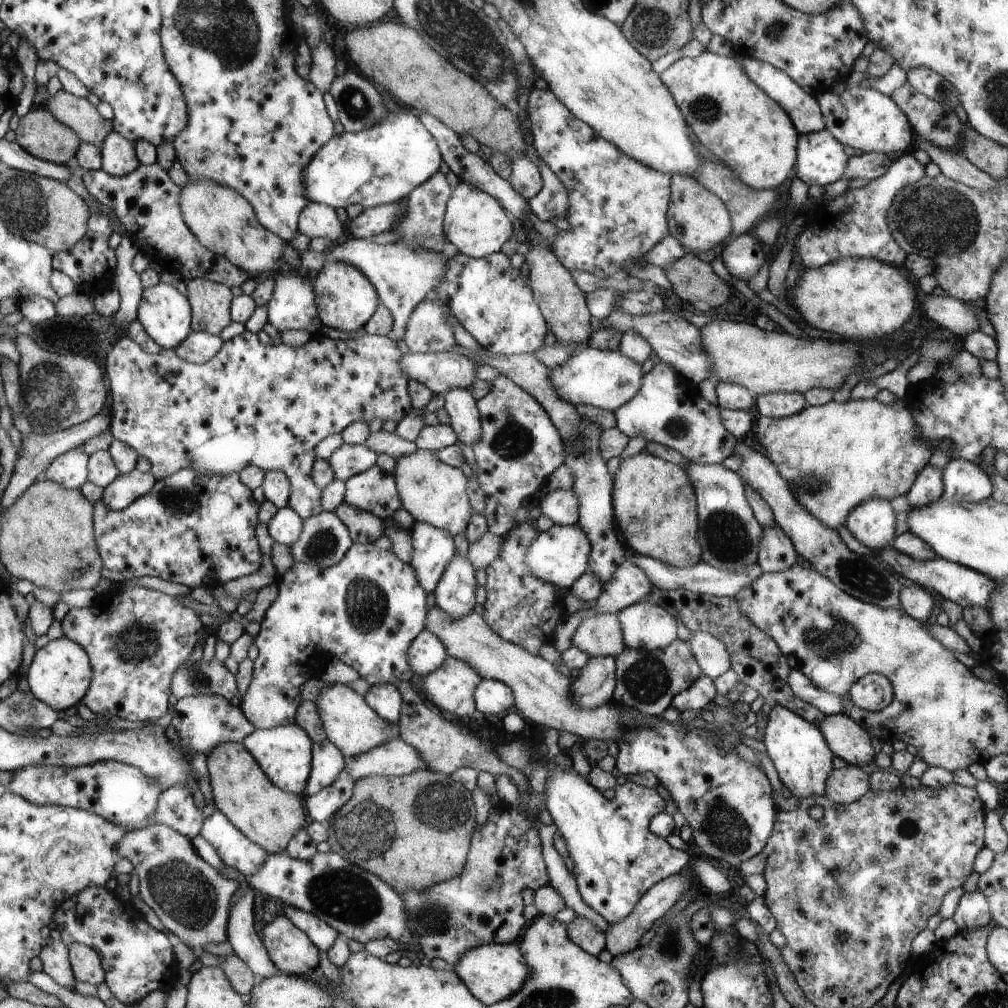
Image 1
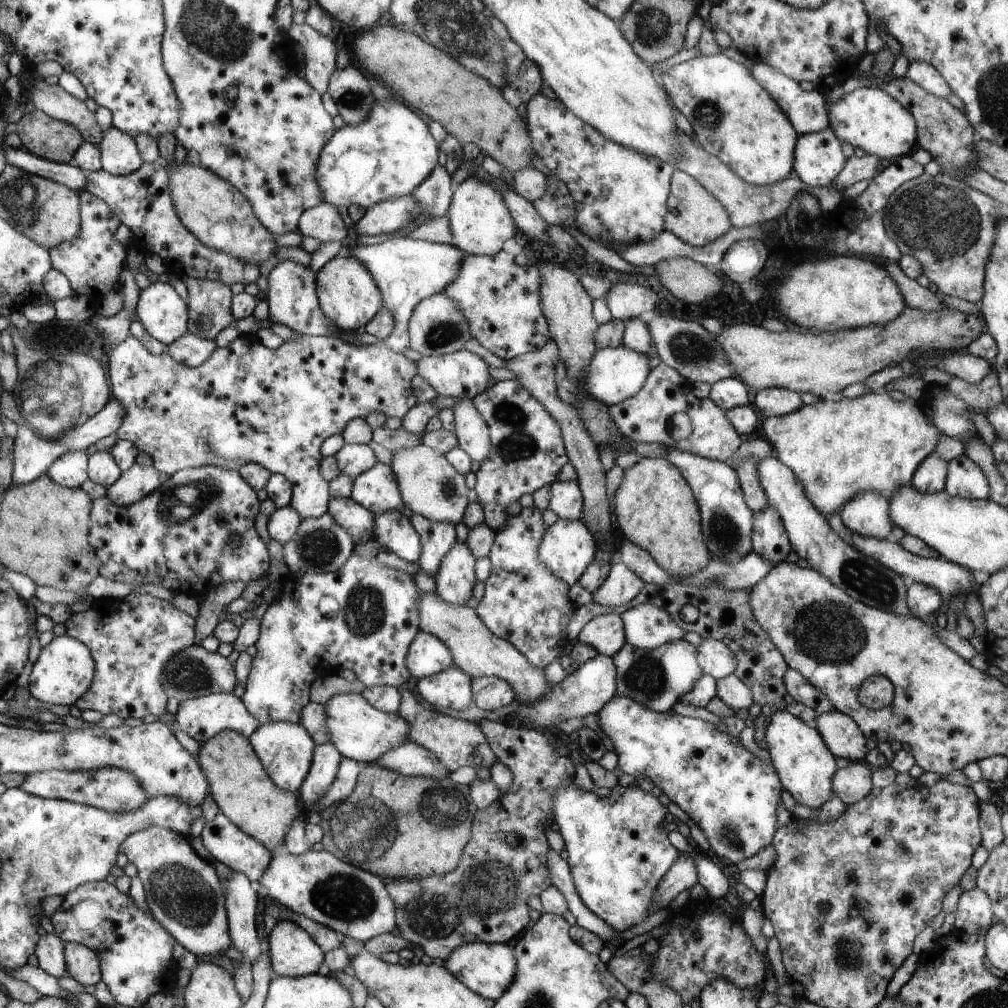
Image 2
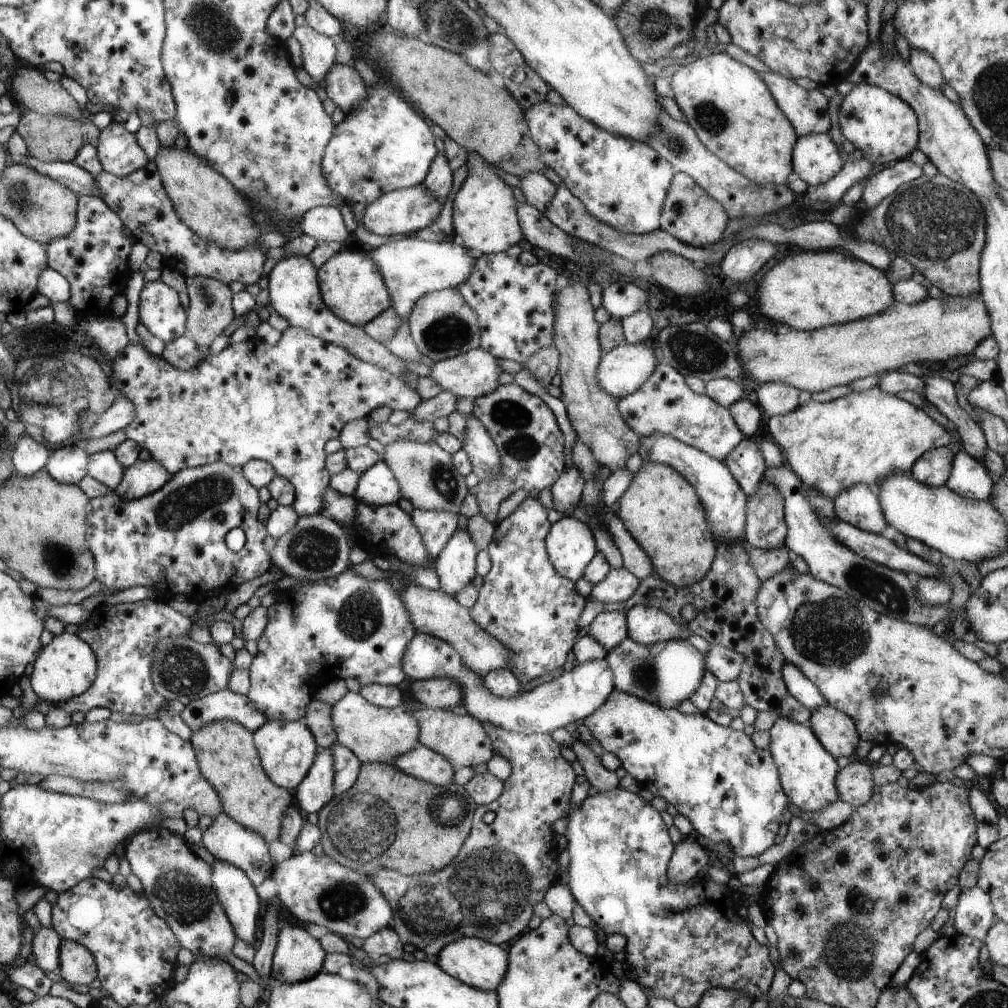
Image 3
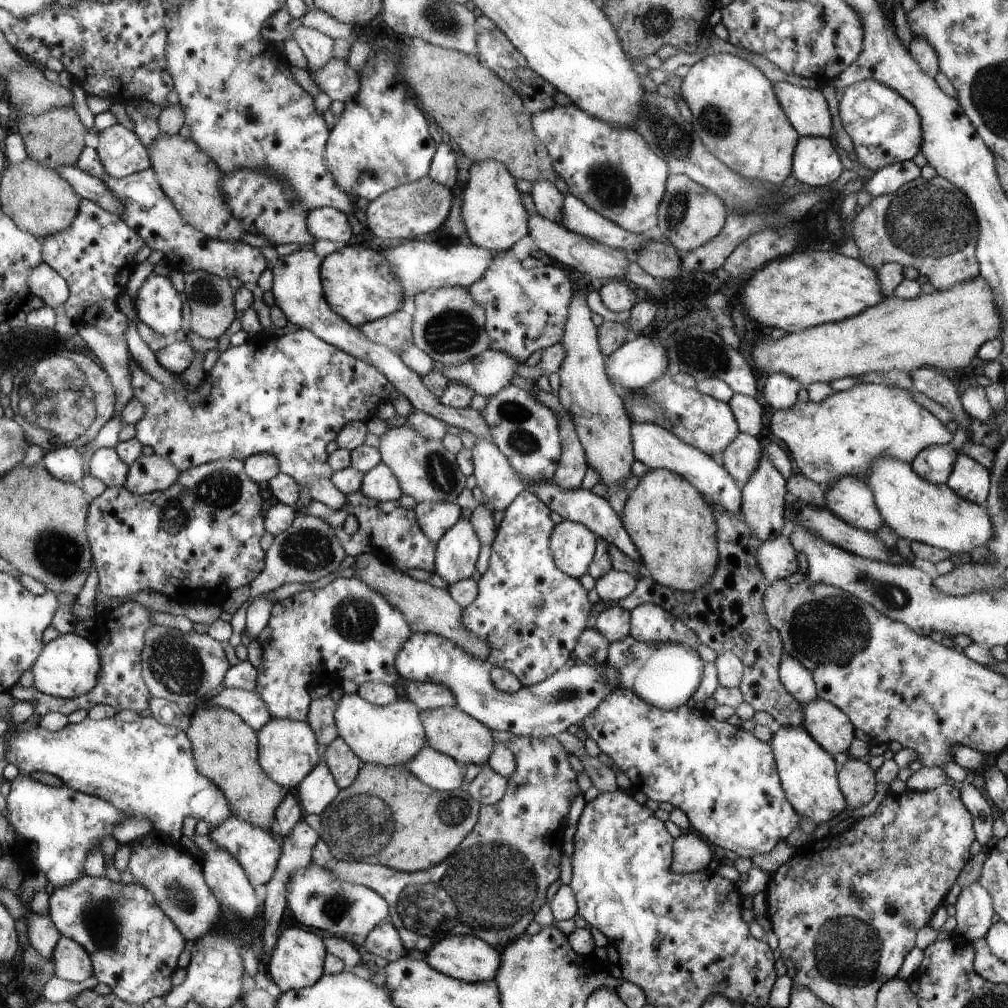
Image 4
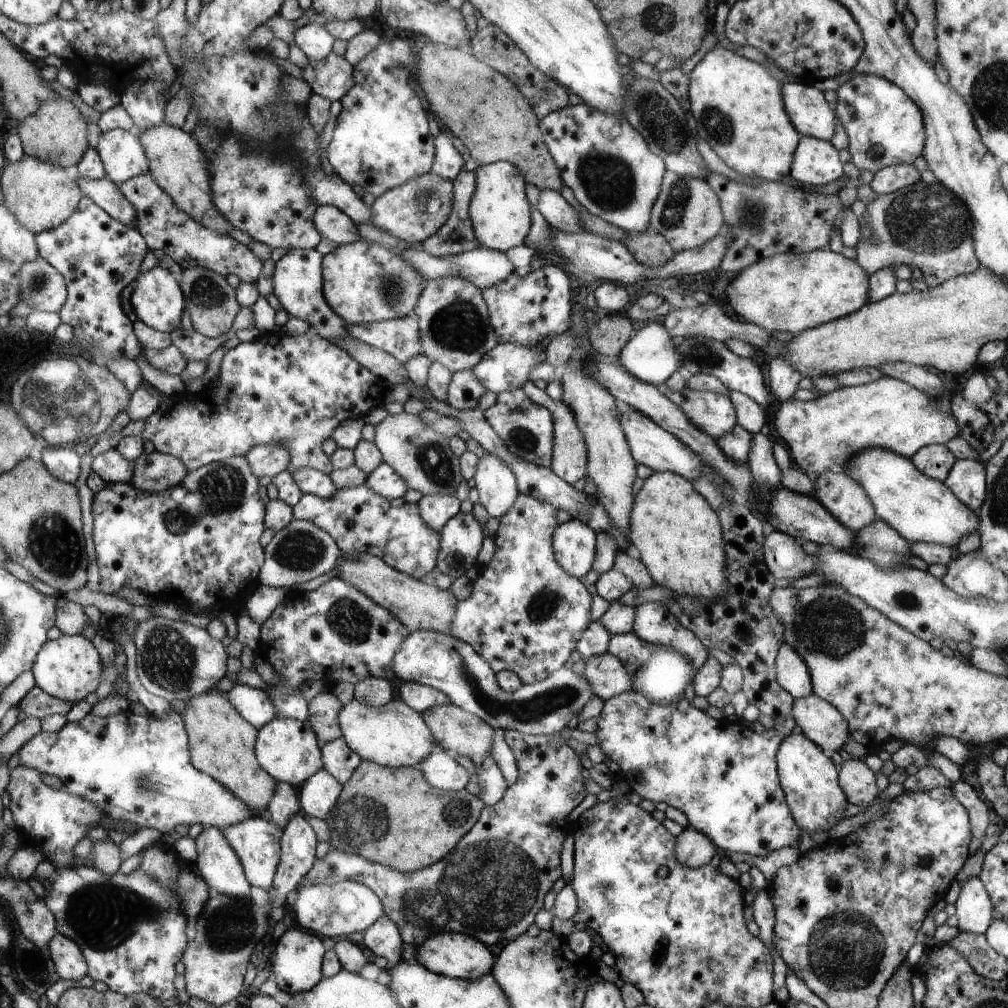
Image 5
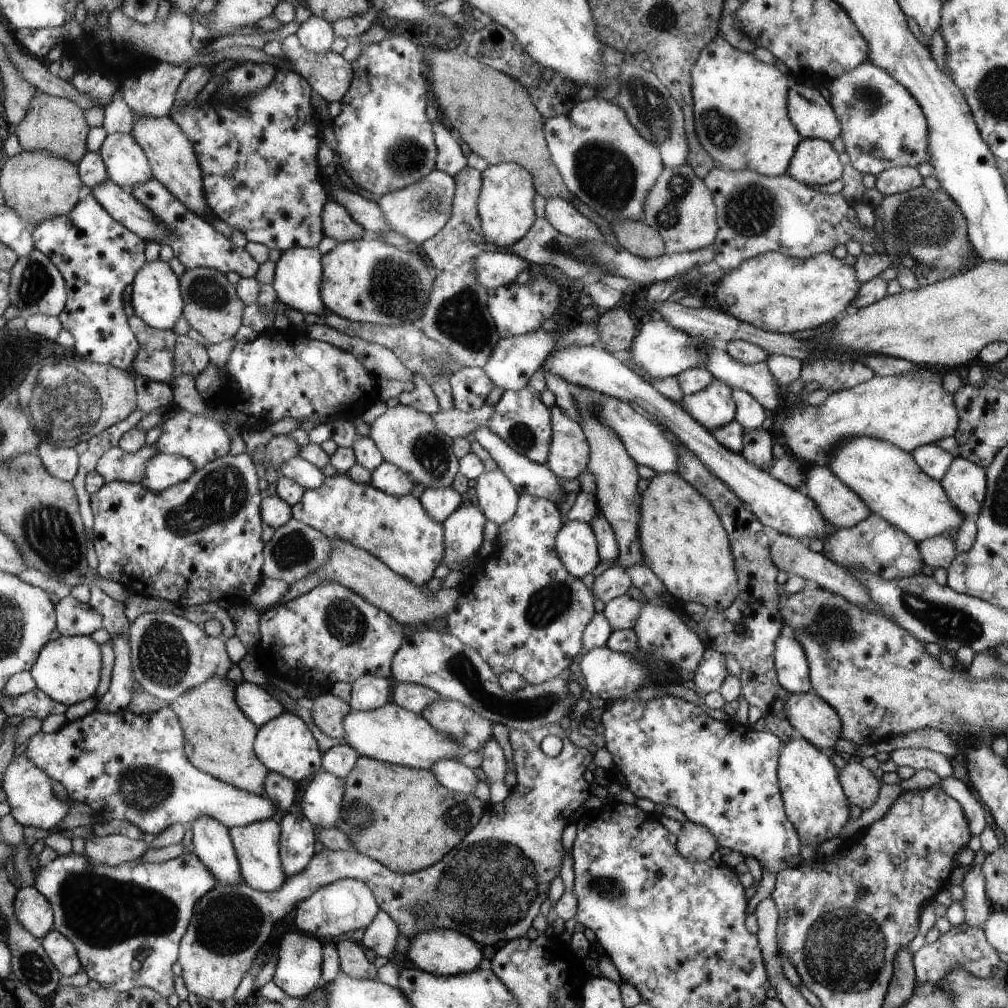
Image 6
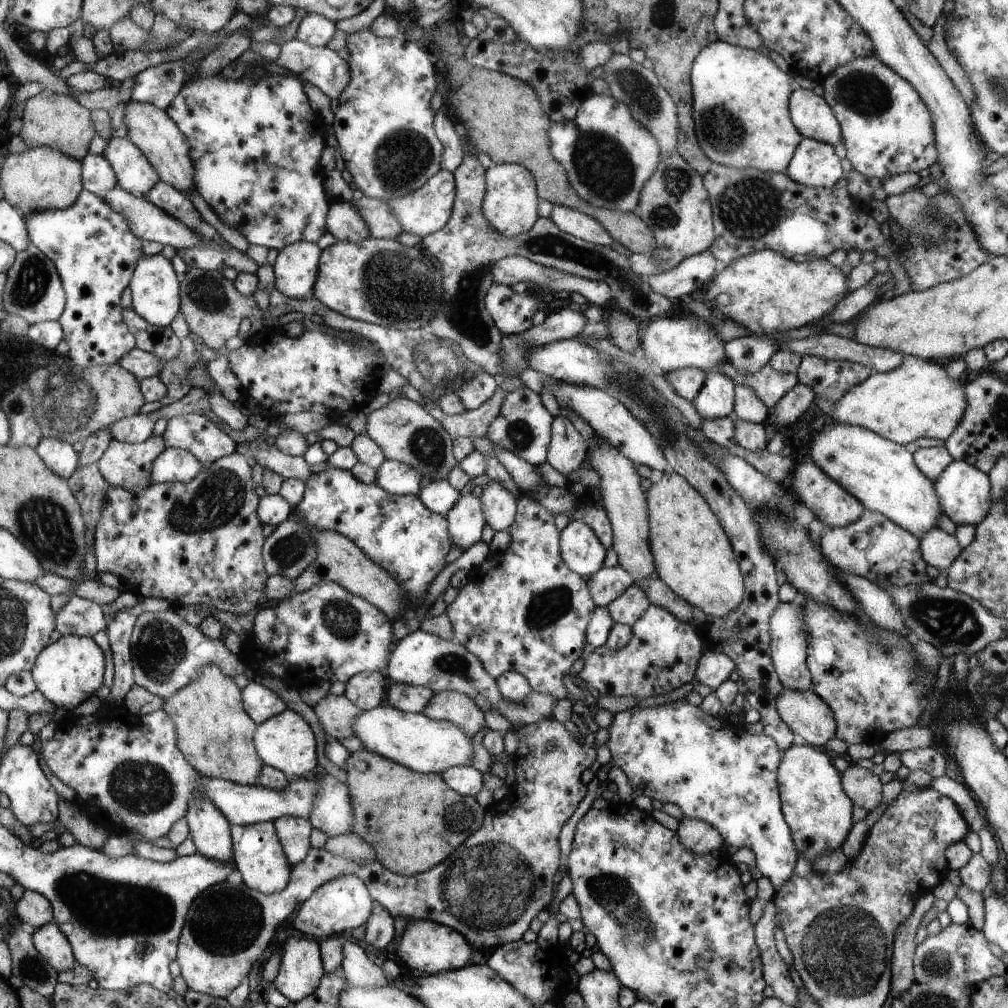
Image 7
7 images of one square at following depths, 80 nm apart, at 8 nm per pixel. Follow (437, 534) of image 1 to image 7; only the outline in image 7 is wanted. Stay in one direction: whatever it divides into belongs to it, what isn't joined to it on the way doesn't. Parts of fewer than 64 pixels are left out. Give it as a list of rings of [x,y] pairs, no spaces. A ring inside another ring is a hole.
[[[446,479],[433,480],[418,492],[418,496],[432,513],[446,517],[446,514],[459,503],[461,494]]]

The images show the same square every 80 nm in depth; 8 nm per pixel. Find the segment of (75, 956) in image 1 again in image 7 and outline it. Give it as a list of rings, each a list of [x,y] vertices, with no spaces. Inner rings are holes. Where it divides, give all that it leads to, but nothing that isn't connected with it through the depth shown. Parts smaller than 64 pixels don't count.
[[[53,921],[46,924],[44,928],[35,930],[32,939],[34,940],[34,946],[36,946],[35,950],[38,950],[38,954],[56,972],[72,970],[78,964],[66,934]]]

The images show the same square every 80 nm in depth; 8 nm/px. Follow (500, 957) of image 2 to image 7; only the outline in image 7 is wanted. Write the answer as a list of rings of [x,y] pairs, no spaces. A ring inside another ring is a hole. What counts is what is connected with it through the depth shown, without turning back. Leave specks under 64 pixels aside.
[[[418,920],[407,924],[402,938],[396,942],[396,954],[398,958],[410,968],[414,974],[432,975],[444,973],[448,970],[460,970],[473,964],[471,956],[475,949],[472,948],[467,938],[455,929],[448,926],[430,922],[430,920]]]

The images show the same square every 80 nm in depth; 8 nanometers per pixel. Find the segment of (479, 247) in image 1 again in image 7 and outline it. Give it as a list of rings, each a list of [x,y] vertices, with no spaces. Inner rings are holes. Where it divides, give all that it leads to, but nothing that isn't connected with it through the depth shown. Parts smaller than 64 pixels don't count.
[[[515,163],[495,164],[486,171],[487,193],[483,199],[483,212],[488,224],[504,238],[514,238],[531,231],[539,221],[538,196],[532,173]]]

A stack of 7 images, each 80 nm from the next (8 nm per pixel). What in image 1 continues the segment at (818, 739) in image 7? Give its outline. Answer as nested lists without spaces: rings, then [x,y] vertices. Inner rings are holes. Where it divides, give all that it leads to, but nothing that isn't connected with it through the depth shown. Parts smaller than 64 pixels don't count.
[[[836,713],[825,716],[818,726],[822,731],[828,748],[833,756],[842,758],[849,765],[858,765],[868,769],[872,766],[875,757],[868,733],[847,714]]]

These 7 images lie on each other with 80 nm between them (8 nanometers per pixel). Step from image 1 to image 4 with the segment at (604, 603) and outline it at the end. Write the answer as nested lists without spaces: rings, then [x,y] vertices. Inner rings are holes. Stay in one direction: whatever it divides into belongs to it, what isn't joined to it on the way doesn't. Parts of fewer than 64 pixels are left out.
[[[610,569],[606,574],[596,579],[595,587],[600,601],[617,603],[633,591],[637,582],[634,577],[624,571]]]

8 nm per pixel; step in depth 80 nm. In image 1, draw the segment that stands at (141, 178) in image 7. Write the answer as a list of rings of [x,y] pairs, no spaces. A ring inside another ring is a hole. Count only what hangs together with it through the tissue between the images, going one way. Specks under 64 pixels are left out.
[[[113,130],[100,147],[101,169],[109,175],[121,177],[134,172],[140,166],[135,144],[119,132]]]

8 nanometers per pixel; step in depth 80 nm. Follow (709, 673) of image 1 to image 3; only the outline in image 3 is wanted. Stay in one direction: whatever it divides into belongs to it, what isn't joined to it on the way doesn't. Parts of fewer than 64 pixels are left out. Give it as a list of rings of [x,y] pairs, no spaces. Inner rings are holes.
[[[710,645],[704,660],[707,671],[721,683],[736,681],[743,667],[742,654],[720,645]]]

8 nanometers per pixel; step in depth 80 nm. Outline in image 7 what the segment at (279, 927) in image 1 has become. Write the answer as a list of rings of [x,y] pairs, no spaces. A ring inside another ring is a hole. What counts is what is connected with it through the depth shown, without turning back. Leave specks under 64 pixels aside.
[[[292,936],[283,946],[280,969],[274,986],[294,1004],[311,996],[326,975],[319,942],[311,937]]]

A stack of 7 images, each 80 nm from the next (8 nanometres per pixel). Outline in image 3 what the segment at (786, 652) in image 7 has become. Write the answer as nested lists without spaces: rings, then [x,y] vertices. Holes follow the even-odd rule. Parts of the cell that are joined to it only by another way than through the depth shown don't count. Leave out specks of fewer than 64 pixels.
[[[784,660],[784,665],[781,666],[781,675],[788,692],[806,708],[812,710],[820,705],[828,705],[814,682],[794,663]]]

